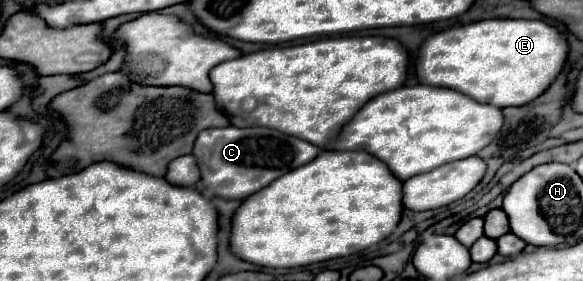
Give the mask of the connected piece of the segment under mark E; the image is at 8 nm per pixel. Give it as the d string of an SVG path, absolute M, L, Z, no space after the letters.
M487 19L427 37L419 47L415 73L421 85L447 87L479 103L511 107L539 97L563 69L567 51L565 37L543 21Z

